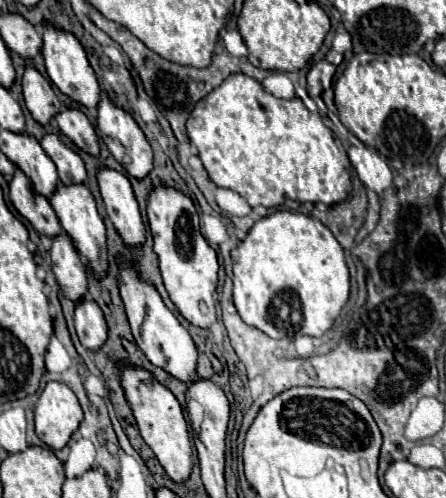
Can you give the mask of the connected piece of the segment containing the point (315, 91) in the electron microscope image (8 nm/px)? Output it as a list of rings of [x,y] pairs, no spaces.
[[[326,60],[312,64],[312,68],[308,70],[308,94],[312,98],[318,98],[324,90],[328,90],[332,86],[334,72],[336,72],[336,66],[332,66]]]

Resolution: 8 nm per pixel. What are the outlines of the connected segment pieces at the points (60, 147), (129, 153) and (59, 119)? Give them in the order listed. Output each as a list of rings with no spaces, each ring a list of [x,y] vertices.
[[[46,134],[40,140],[44,152],[52,158],[52,162],[58,168],[58,176],[64,184],[76,184],[76,182],[84,182],[86,178],[86,170],[84,170],[84,162],[78,156],[78,152],[74,152],[70,146],[66,146],[58,134]]]
[[[102,94],[100,102],[98,102],[98,130],[100,130],[100,136],[106,142],[108,150],[128,170],[128,174],[132,174],[136,178],[144,178],[152,170],[152,148],[150,148],[144,132],[140,130],[140,126],[132,118],[132,114],[128,114],[120,106],[116,106],[112,96],[108,96],[108,94]]]
[[[64,108],[56,114],[56,124],[60,130],[84,152],[98,156],[98,136],[86,114],[78,108]]]

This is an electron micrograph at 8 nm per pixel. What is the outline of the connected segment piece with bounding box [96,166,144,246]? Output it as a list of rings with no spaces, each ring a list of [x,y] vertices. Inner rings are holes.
[[[98,166],[98,186],[106,204],[106,212],[120,232],[122,240],[130,246],[138,246],[144,242],[144,224],[140,218],[138,202],[132,190],[132,184],[126,174]]]

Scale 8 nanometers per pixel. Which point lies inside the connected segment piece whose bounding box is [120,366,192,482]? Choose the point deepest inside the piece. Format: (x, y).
(159, 415)

